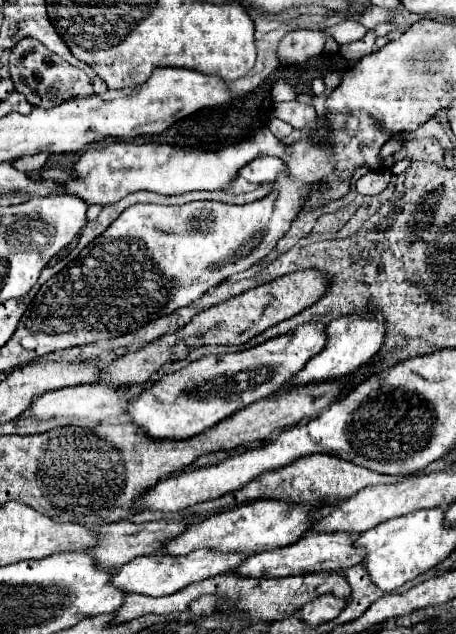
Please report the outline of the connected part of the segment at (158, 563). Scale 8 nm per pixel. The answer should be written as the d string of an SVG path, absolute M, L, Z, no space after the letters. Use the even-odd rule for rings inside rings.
M213 549L191 551L189 555L181 555L181 557L173 557L173 559L169 559L169 555L135 557L133 561L121 565L115 571L111 585L123 593L141 593L141 595L151 595L151 597L163 597L163 595L177 593L179 589L183 589L195 581L203 581L203 579L215 577L215 575L227 573L233 567L237 567L237 563L241 563L241 559L245 559L245 553L223 553L223 551L213 551Z

